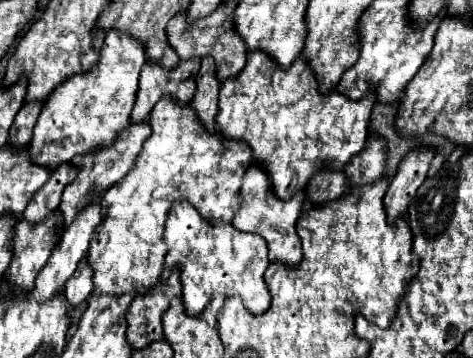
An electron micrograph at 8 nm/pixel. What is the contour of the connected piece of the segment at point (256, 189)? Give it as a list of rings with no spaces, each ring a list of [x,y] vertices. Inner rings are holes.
[[[252,164],[250,170],[244,174],[242,180],[242,190],[240,190],[242,202],[240,202],[240,210],[234,216],[232,224],[242,230],[242,232],[254,232],[258,236],[262,236],[268,244],[270,250],[270,260],[276,262],[284,262],[288,266],[300,264],[302,260],[302,246],[300,246],[300,238],[296,234],[296,220],[300,216],[300,210],[304,206],[306,200],[306,188],[298,190],[298,194],[294,194],[290,200],[280,200],[272,186],[270,186],[270,176],[266,174],[266,170],[262,166]]]

